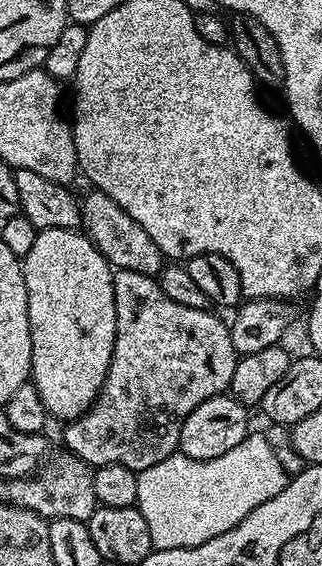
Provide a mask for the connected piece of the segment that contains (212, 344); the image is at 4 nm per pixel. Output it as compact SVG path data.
M114 270L114 299L116 300L116 336L114 351L106 379L94 403L65 427L65 449L97 468L104 464L124 464L135 472L160 464L178 450L180 428L184 420L204 400L227 393L232 372L236 372L239 354L234 351L230 327L209 309L188 308L176 304L172 296L162 291L153 277L140 272Z

